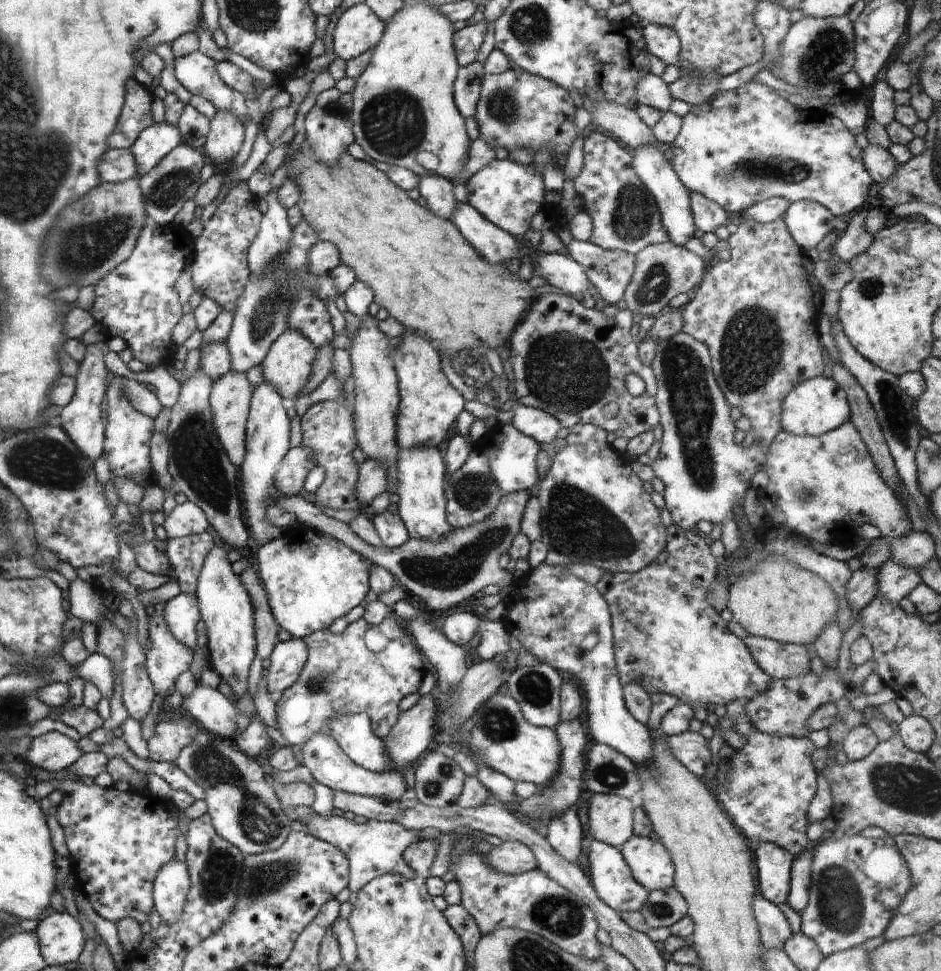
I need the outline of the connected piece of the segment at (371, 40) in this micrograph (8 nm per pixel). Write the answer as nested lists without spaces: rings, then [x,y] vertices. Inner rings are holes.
[[[365,2],[346,9],[336,22],[333,39],[336,56],[347,63],[374,49],[386,27],[387,23],[382,22]]]

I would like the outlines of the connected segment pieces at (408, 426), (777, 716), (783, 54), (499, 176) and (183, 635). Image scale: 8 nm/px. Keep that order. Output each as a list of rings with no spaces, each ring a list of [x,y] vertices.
[[[410,330],[401,337],[405,340],[402,344],[397,343],[397,352],[392,356],[400,397],[397,414],[397,445],[400,449],[442,448],[452,436],[450,428],[464,410],[465,400],[444,375],[440,367],[440,353],[430,341],[415,336]]]
[[[837,666],[828,667],[826,674],[818,676],[813,671],[796,678],[772,678],[768,690],[746,703],[745,710],[756,730],[778,737],[807,738],[811,730],[807,727],[809,716],[823,704],[835,703],[848,695],[844,678],[838,674]]]
[[[804,15],[792,23],[779,44],[779,57],[773,64],[773,75],[801,90],[804,98],[816,96],[816,91],[829,83],[841,86],[841,78],[855,63],[855,32],[848,15],[818,18]]]
[[[496,158],[469,178],[465,187],[468,204],[498,228],[517,239],[523,239],[527,237],[530,221],[538,211],[548,211],[556,223],[564,225],[564,217],[558,209],[545,202],[544,185],[542,172],[534,170],[532,164],[521,165],[509,159],[501,161]]]
[[[181,592],[170,599],[165,608],[165,621],[174,636],[191,651],[196,648],[196,624],[201,619],[195,592]]]

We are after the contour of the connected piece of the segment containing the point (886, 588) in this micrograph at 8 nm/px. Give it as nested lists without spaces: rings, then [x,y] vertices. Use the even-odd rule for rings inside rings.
[[[891,558],[877,569],[877,579],[879,594],[896,604],[923,582],[918,572],[894,562]]]

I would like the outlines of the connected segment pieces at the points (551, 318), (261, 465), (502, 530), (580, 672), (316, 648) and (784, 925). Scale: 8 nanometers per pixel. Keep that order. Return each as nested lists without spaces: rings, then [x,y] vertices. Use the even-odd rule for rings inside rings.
[[[552,292],[538,295],[530,303],[530,312],[520,320],[508,341],[512,349],[512,378],[516,380],[512,398],[550,413],[561,422],[562,427],[570,429],[578,423],[590,423],[626,440],[632,440],[643,432],[653,431],[660,422],[655,399],[657,382],[651,367],[642,364],[638,338],[633,337],[630,332],[633,325],[632,311],[621,306],[613,318],[606,318],[603,310],[586,308],[580,301],[580,298],[568,293]],[[630,373],[638,375],[644,381],[645,391],[640,396],[632,396],[626,388],[625,376]],[[612,401],[618,403],[620,412],[612,418],[606,418],[602,410]]]
[[[265,380],[253,390],[249,415],[245,426],[246,456],[240,465],[240,487],[242,490],[242,506],[248,518],[248,530],[258,540],[258,544],[265,545],[271,540],[283,535],[282,527],[274,526],[267,517],[266,500],[275,497],[274,475],[278,472],[284,455],[290,450],[290,419],[286,415],[287,405],[272,385]]]
[[[521,490],[506,493],[499,500],[494,512],[481,523],[470,525],[465,529],[453,529],[440,542],[424,539],[408,539],[395,549],[382,545],[375,547],[364,542],[349,524],[328,517],[312,501],[306,501],[300,495],[284,496],[275,499],[273,504],[297,516],[298,522],[317,529],[321,534],[330,534],[337,541],[348,545],[354,552],[370,559],[374,565],[387,568],[408,593],[420,596],[430,613],[435,615],[441,610],[448,610],[460,604],[466,598],[482,595],[482,589],[488,584],[503,587],[512,585],[513,574],[498,565],[501,554],[511,547],[513,538],[521,532],[521,520],[534,491]]]
[[[543,562],[535,568],[530,568],[527,575],[526,584],[513,590],[512,596],[506,601],[506,605],[511,608],[508,615],[502,618],[505,631],[509,636],[514,636],[521,646],[539,658],[542,663],[553,666],[565,678],[580,683],[582,692],[586,692],[586,712],[588,712],[588,728],[590,728],[592,742],[602,743],[617,750],[627,756],[638,769],[646,772],[655,756],[653,738],[650,729],[644,723],[638,722],[626,708],[623,684],[617,675],[613,653],[611,612],[604,597],[594,585],[588,584],[561,566],[547,565]]]
[[[389,616],[379,622],[375,630],[362,617],[350,623],[341,633],[333,633],[330,629],[317,630],[304,637],[303,641],[309,650],[308,660],[296,682],[283,690],[275,704],[280,726],[278,730],[286,740],[298,747],[312,738],[313,734],[322,733],[330,736],[333,712],[351,715],[366,713],[370,717],[372,732],[379,739],[384,740],[398,720],[400,700],[406,695],[418,693],[422,678],[428,670],[424,655],[412,636],[408,634],[404,626],[398,626],[396,620],[392,620]],[[370,637],[388,640],[388,648],[374,654],[370,648],[366,648],[366,640]]]
[[[756,892],[752,901],[753,915],[759,926],[761,943],[765,949],[782,949],[785,942],[793,935],[790,924],[778,905],[768,902]]]

